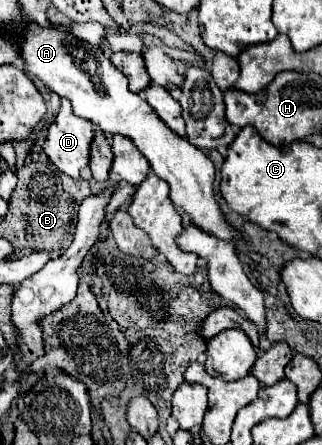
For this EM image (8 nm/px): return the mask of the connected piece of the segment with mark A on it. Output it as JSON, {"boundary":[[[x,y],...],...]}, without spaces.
{"boundary":[[[35,22],[19,26],[23,26],[25,36],[25,42],[21,44],[21,56],[27,64],[27,72],[31,78],[39,78],[49,90],[57,92],[63,98],[69,98],[75,114],[97,124],[103,132],[129,136],[139,152],[149,160],[155,174],[169,182],[169,198],[175,206],[181,206],[181,210],[191,218],[193,224],[223,240],[241,238],[241,234],[225,222],[213,198],[213,162],[199,148],[191,146],[183,136],[167,130],[155,110],[151,110],[151,106],[143,102],[141,94],[127,90],[127,78],[109,62],[109,58],[97,46],[79,40],[71,32],[59,32],[53,26],[41,28]]]}

